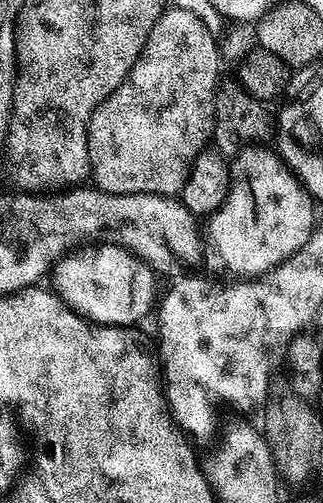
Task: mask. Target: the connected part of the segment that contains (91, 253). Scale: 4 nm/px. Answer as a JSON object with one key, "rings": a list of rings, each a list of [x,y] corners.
{"rings":[[[95,244],[63,256],[54,265],[52,288],[73,312],[95,324],[138,326],[156,308],[159,292],[158,280],[154,275],[155,269],[134,252],[115,244]]]}

